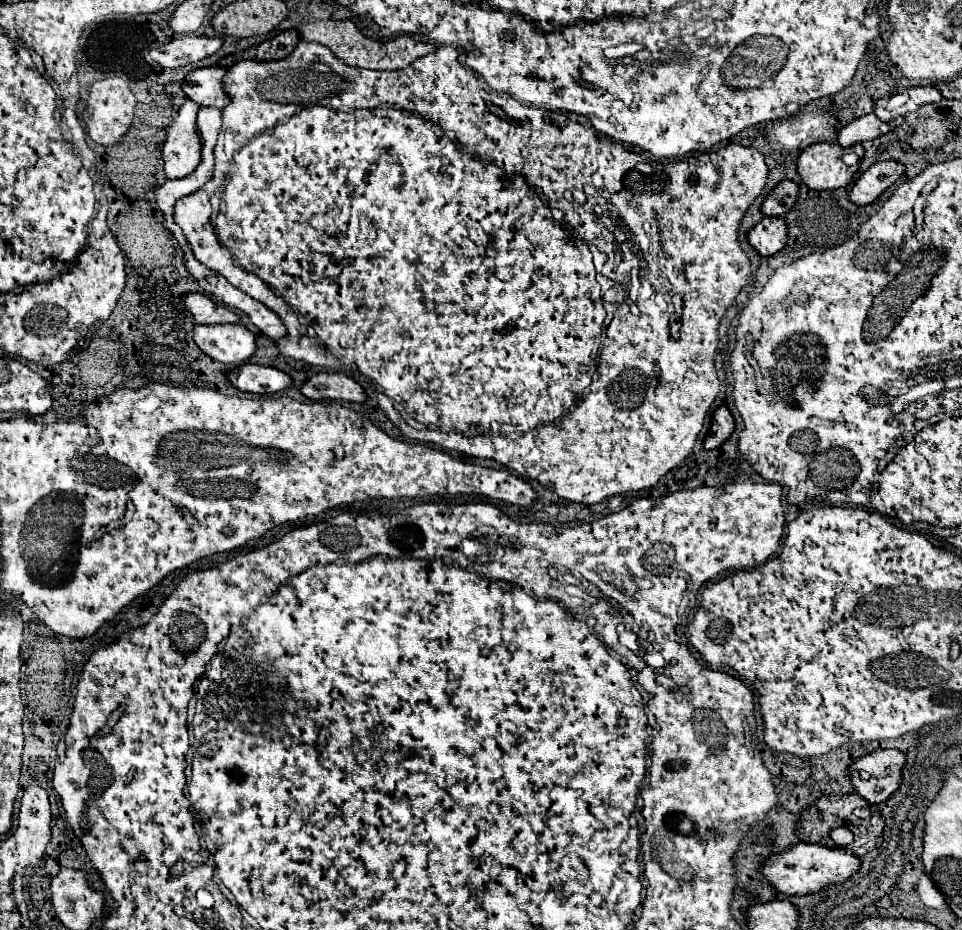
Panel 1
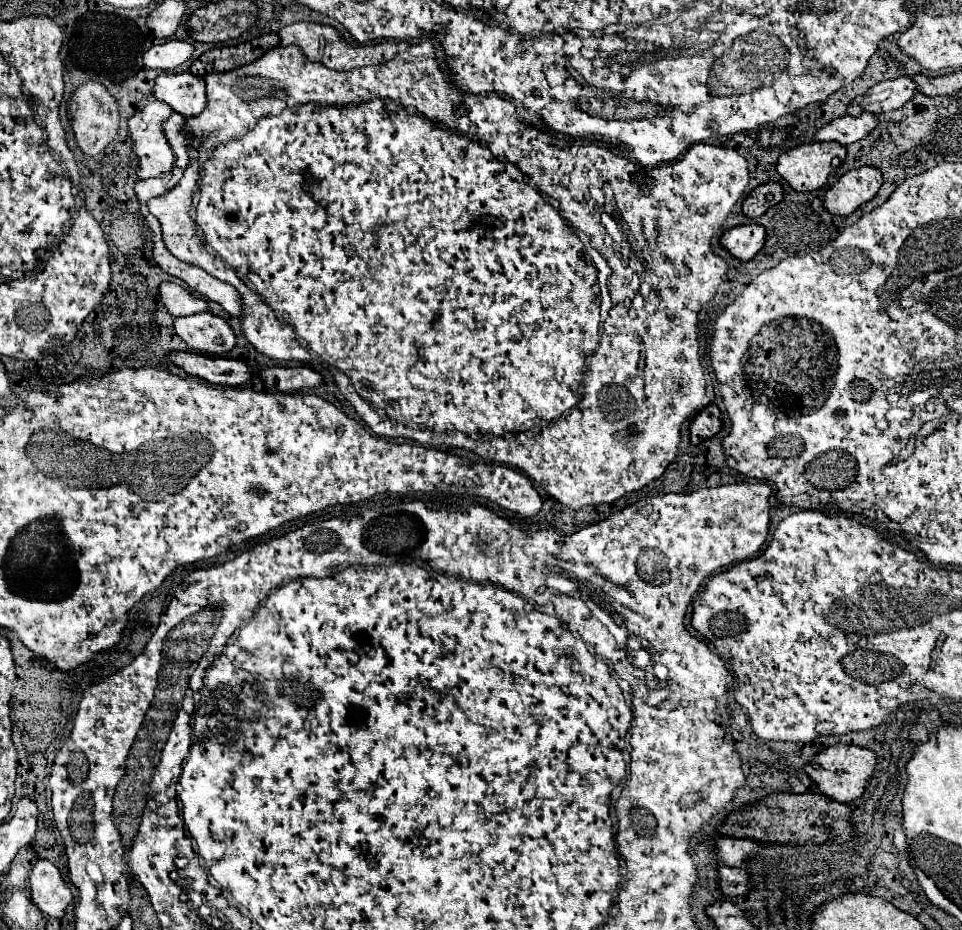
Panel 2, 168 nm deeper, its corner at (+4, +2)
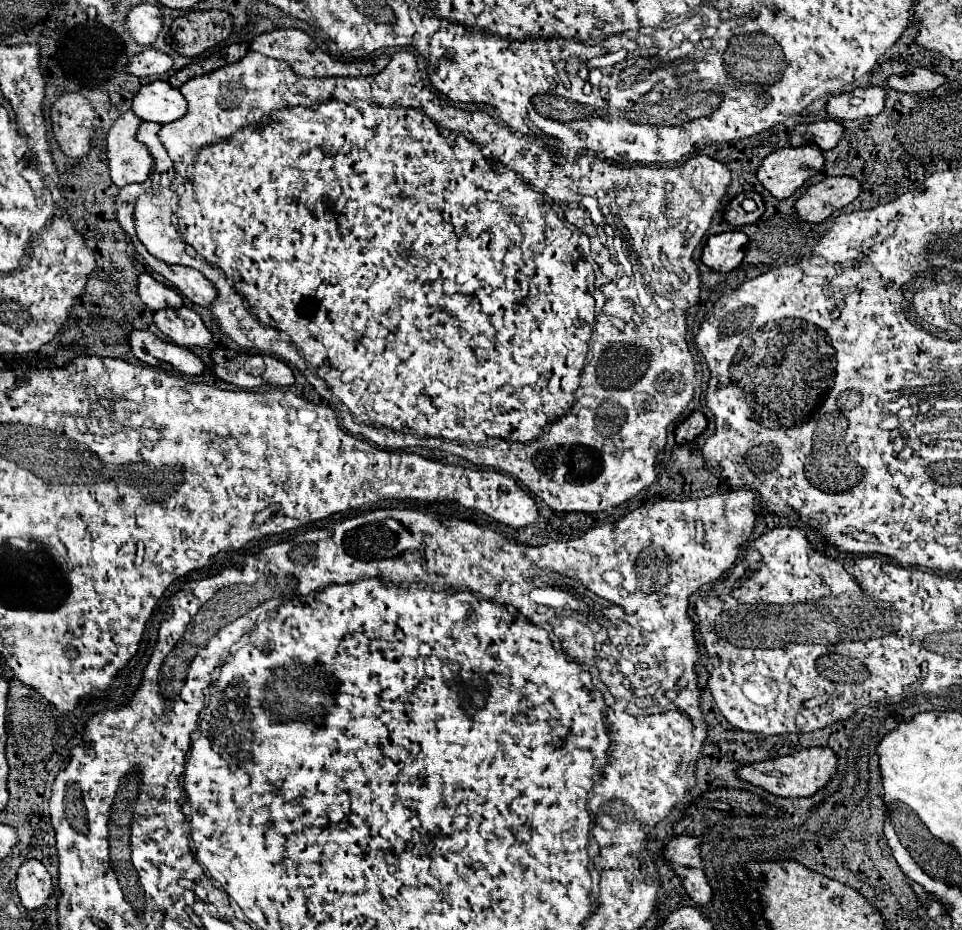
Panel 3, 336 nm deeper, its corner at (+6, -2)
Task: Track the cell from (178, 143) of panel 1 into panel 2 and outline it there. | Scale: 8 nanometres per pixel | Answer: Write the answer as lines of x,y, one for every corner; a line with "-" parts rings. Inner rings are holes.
152,101
142,113
130,117
128,127
130,135
134,135
134,153
140,159
138,179
160,177
174,167
174,151
164,133
164,121
172,113
170,105

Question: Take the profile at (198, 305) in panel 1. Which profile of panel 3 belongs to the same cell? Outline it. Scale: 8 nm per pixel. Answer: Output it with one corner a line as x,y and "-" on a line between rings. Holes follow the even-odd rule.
150,273
138,275
136,287
138,287
138,297
152,311
164,309
164,307
182,307
184,305
182,297
174,289
156,281

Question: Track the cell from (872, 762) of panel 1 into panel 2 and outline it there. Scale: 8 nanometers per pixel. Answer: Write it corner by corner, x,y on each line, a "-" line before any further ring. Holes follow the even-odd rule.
856,745
828,747
822,753
818,753
818,757
814,757
812,763
806,765
806,773
812,777
812,781
816,781
820,793
824,793
824,795
828,795
840,803
852,803
858,797
862,797
874,771
876,771
876,753
870,749
864,749
864,747
856,747
-
838,769
846,771
846,775
838,777
836,775

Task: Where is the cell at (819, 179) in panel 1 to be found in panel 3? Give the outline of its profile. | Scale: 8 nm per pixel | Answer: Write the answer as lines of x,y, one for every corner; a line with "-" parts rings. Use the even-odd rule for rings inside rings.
816,145
784,147
772,151
758,167
756,179
776,199
790,197
804,181
824,167
824,155

